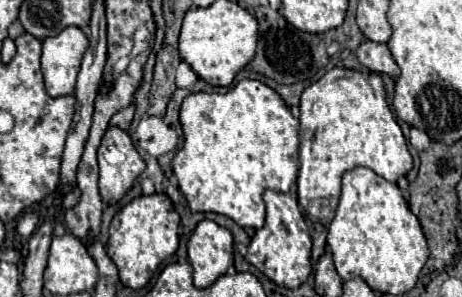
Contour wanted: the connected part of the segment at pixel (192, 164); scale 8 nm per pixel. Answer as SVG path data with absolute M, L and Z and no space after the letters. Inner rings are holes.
M243 79L239 81L235 87L231 87L227 93L193 93L189 97L183 99L183 105L181 105L181 125L183 125L183 133L185 133L185 143L183 143L183 149L177 151L175 159L173 159L173 171L177 175L177 181L179 181L179 191L185 195L187 203L189 203L189 209L193 213L221 213L221 215L227 215L231 217L237 225L245 227L245 229L261 229L263 223L265 223L265 203L263 203L263 191L265 189L275 189L275 191L281 191L281 193L287 193L291 189L291 185L295 183L297 179L297 173L299 171L299 121L291 115L289 107L285 105L285 101L265 83L261 81L255 81L255 79Z

